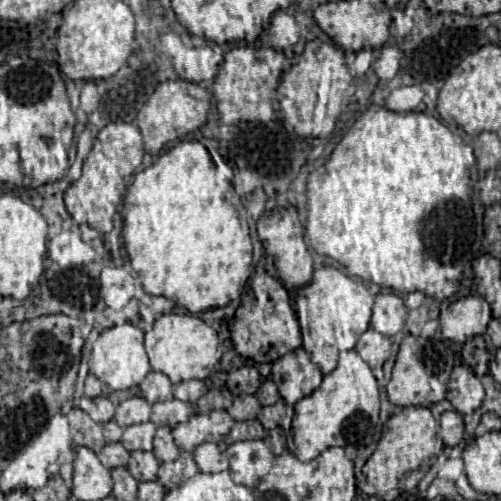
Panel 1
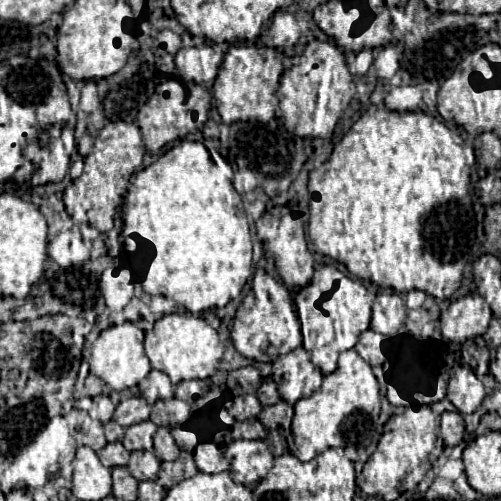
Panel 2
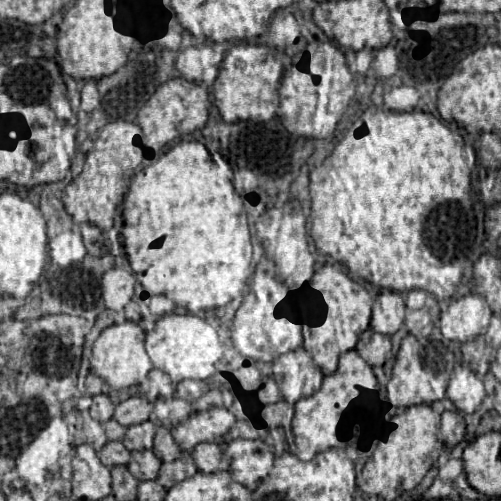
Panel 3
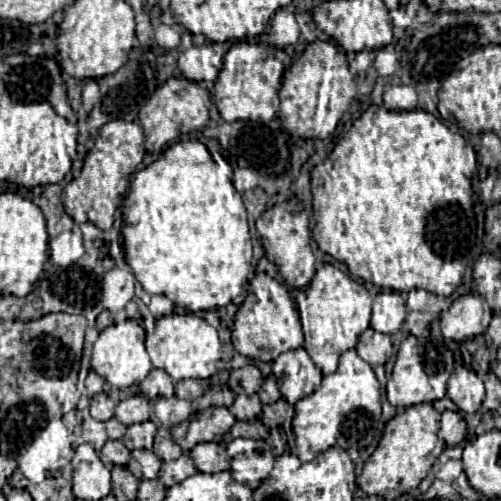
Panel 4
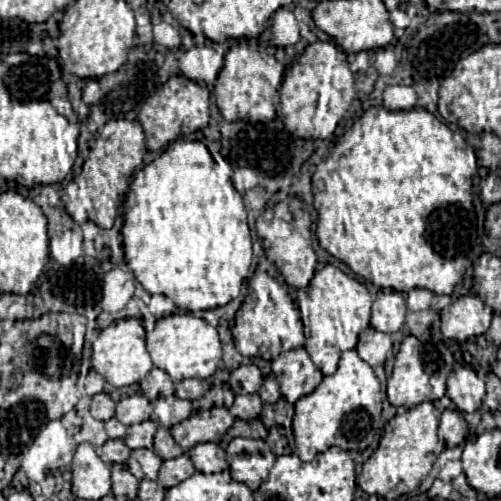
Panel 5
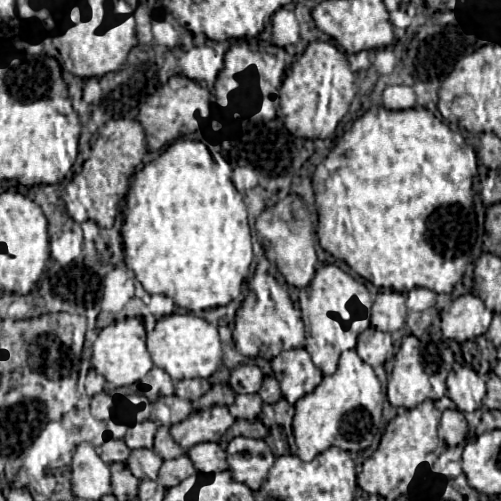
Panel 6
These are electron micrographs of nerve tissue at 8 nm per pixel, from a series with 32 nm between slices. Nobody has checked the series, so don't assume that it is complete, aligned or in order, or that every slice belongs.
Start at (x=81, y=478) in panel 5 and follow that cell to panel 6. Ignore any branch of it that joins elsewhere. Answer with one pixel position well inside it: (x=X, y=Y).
(x=90, y=476)

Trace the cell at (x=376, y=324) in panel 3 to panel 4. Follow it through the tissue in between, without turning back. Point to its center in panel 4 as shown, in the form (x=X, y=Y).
(x=388, y=314)

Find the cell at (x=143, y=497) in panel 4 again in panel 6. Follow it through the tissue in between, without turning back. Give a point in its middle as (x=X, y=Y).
(x=152, y=492)

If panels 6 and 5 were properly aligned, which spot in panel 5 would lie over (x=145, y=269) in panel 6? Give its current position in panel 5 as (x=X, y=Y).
(x=145, y=269)

